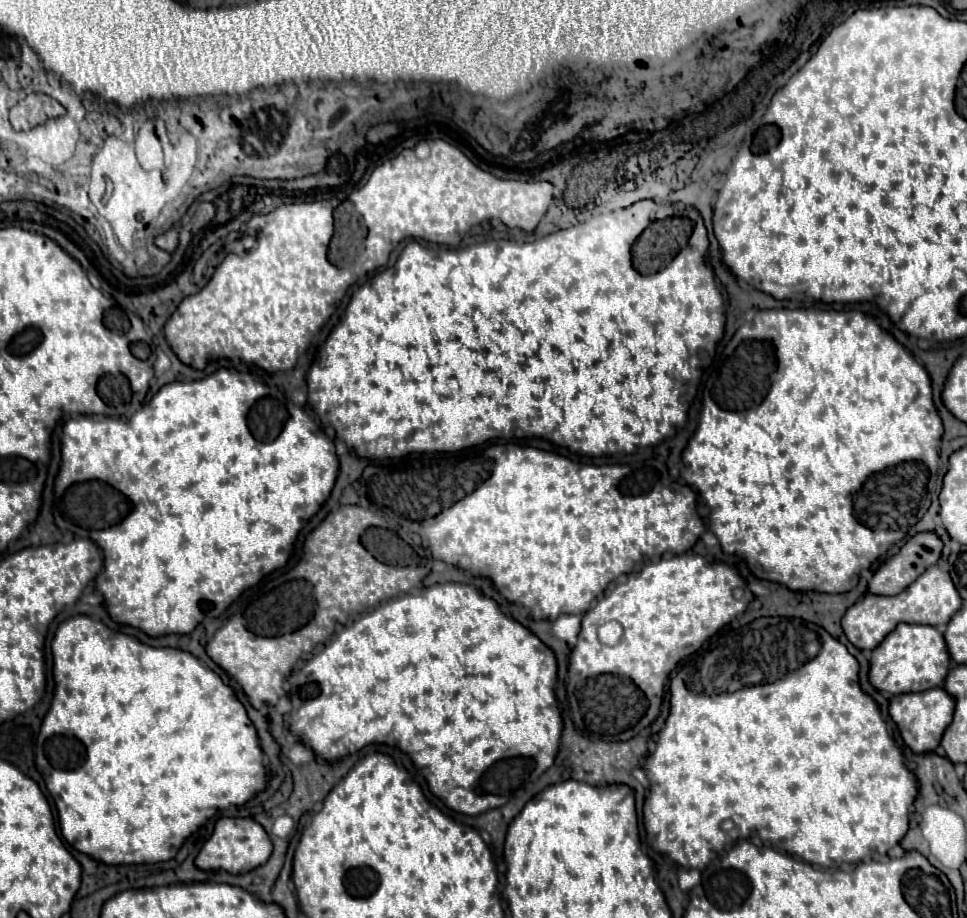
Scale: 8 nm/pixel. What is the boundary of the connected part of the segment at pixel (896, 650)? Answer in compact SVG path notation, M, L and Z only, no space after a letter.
M899 624L871 654L869 680L877 690L891 694L921 692L943 686L951 668L951 656L943 634L927 624Z

